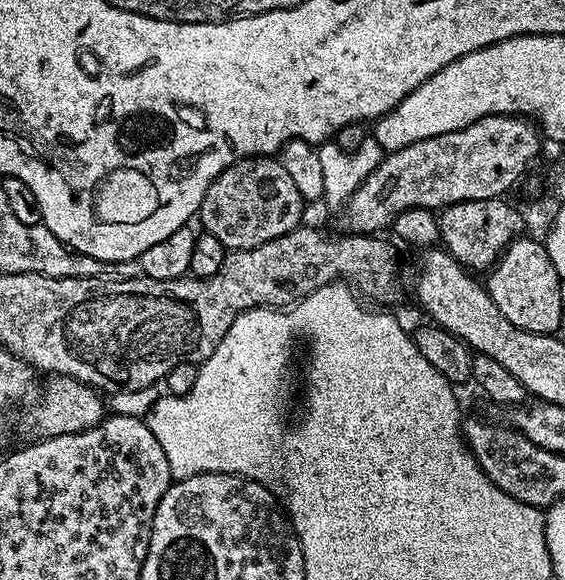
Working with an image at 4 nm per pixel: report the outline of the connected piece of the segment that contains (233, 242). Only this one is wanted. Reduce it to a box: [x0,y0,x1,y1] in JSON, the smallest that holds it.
[197,157,305,251]

